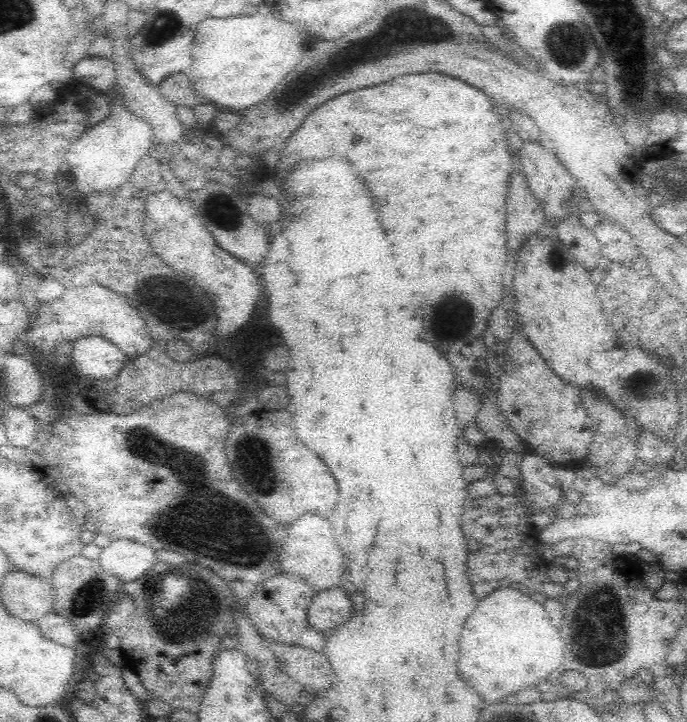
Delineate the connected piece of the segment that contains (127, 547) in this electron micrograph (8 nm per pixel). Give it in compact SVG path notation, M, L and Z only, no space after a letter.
M128 539L112 542L108 548L102 550L99 558L102 570L118 574L122 584L142 578L157 561L150 546Z

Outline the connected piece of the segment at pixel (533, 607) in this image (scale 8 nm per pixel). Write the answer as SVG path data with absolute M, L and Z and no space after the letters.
M516 588L498 590L478 604L464 622L458 650L458 674L484 698L486 704L532 686L547 686L540 678L552 674L562 664L564 644L550 624L544 605Z

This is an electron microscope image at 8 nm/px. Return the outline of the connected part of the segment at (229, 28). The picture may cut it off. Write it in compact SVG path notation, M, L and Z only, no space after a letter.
M272 14L205 18L197 23L192 64L186 70L194 90L208 102L224 108L250 108L266 100L274 88L300 64L304 44L292 24Z

